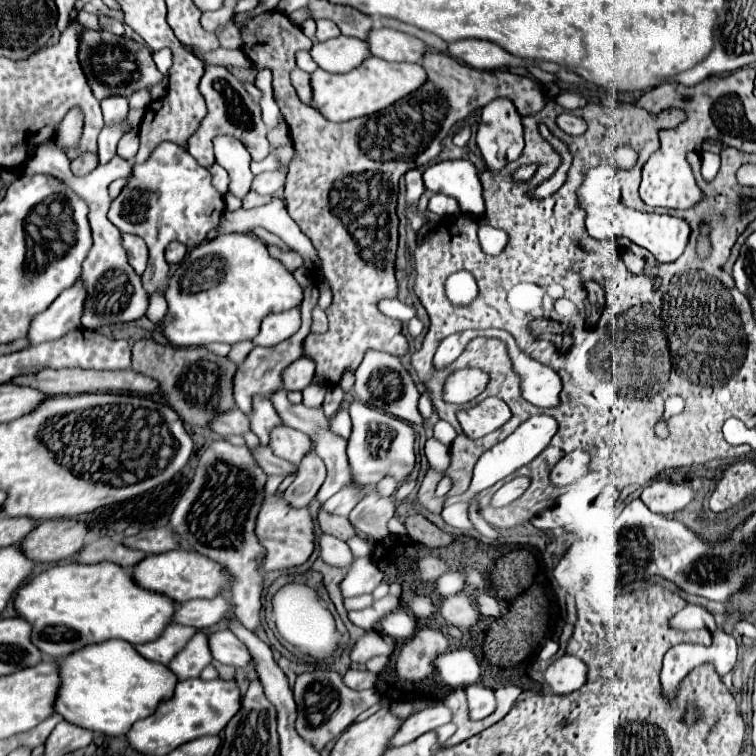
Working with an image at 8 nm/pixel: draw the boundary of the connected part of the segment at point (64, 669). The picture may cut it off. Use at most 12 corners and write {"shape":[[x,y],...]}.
{"shape":[[121,639],[61,659],[57,713],[109,737],[177,677]]}

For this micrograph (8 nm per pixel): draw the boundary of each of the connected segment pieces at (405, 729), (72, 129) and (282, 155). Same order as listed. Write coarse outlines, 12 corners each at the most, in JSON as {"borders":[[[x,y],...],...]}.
{"borders":[[[445,705],[409,717],[391,747],[407,745],[419,735],[451,723]],[[69,111],[59,127],[57,143],[77,145],[83,127],[81,111]],[[288,144],[273,150],[261,161],[251,163],[251,171],[263,173],[288,167],[294,148]]]}

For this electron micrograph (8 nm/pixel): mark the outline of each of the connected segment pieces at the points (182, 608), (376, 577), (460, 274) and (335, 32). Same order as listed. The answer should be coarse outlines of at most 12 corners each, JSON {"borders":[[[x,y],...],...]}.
{"borders":[[[225,597],[191,599],[173,621],[207,629],[223,621],[231,603]],[[355,559],[341,583],[345,597],[373,593],[383,573],[369,559]],[[465,269],[449,275],[445,295],[457,307],[479,295],[475,277]],[[329,19],[317,21],[317,39],[339,37],[341,31]]]}

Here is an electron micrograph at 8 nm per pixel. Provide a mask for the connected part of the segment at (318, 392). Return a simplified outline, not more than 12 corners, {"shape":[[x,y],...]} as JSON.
{"shape":[[305,387],[303,405],[321,407],[325,387]]}

